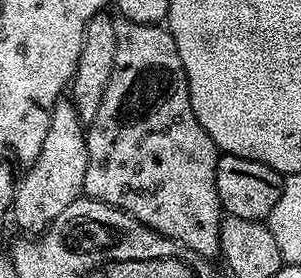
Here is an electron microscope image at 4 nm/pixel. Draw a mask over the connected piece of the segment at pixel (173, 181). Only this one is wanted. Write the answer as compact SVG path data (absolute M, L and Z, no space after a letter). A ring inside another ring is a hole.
M116 22L115 36L117 37L117 53L113 61L113 77L109 77L109 85L105 89L105 97L101 97L101 109L97 109L97 117L86 128L87 136L87 168L83 182L83 195L88 199L96 199L110 207L129 213L138 223L144 223L166 239L174 239L184 247L193 249L199 255L215 257L219 255L219 225L225 218L223 207L217 197L217 161L221 154L215 142L205 133L203 126L193 113L193 105L189 97L187 74L181 65L181 57L177 53L177 45L173 41L170 30L166 26L154 23Z

